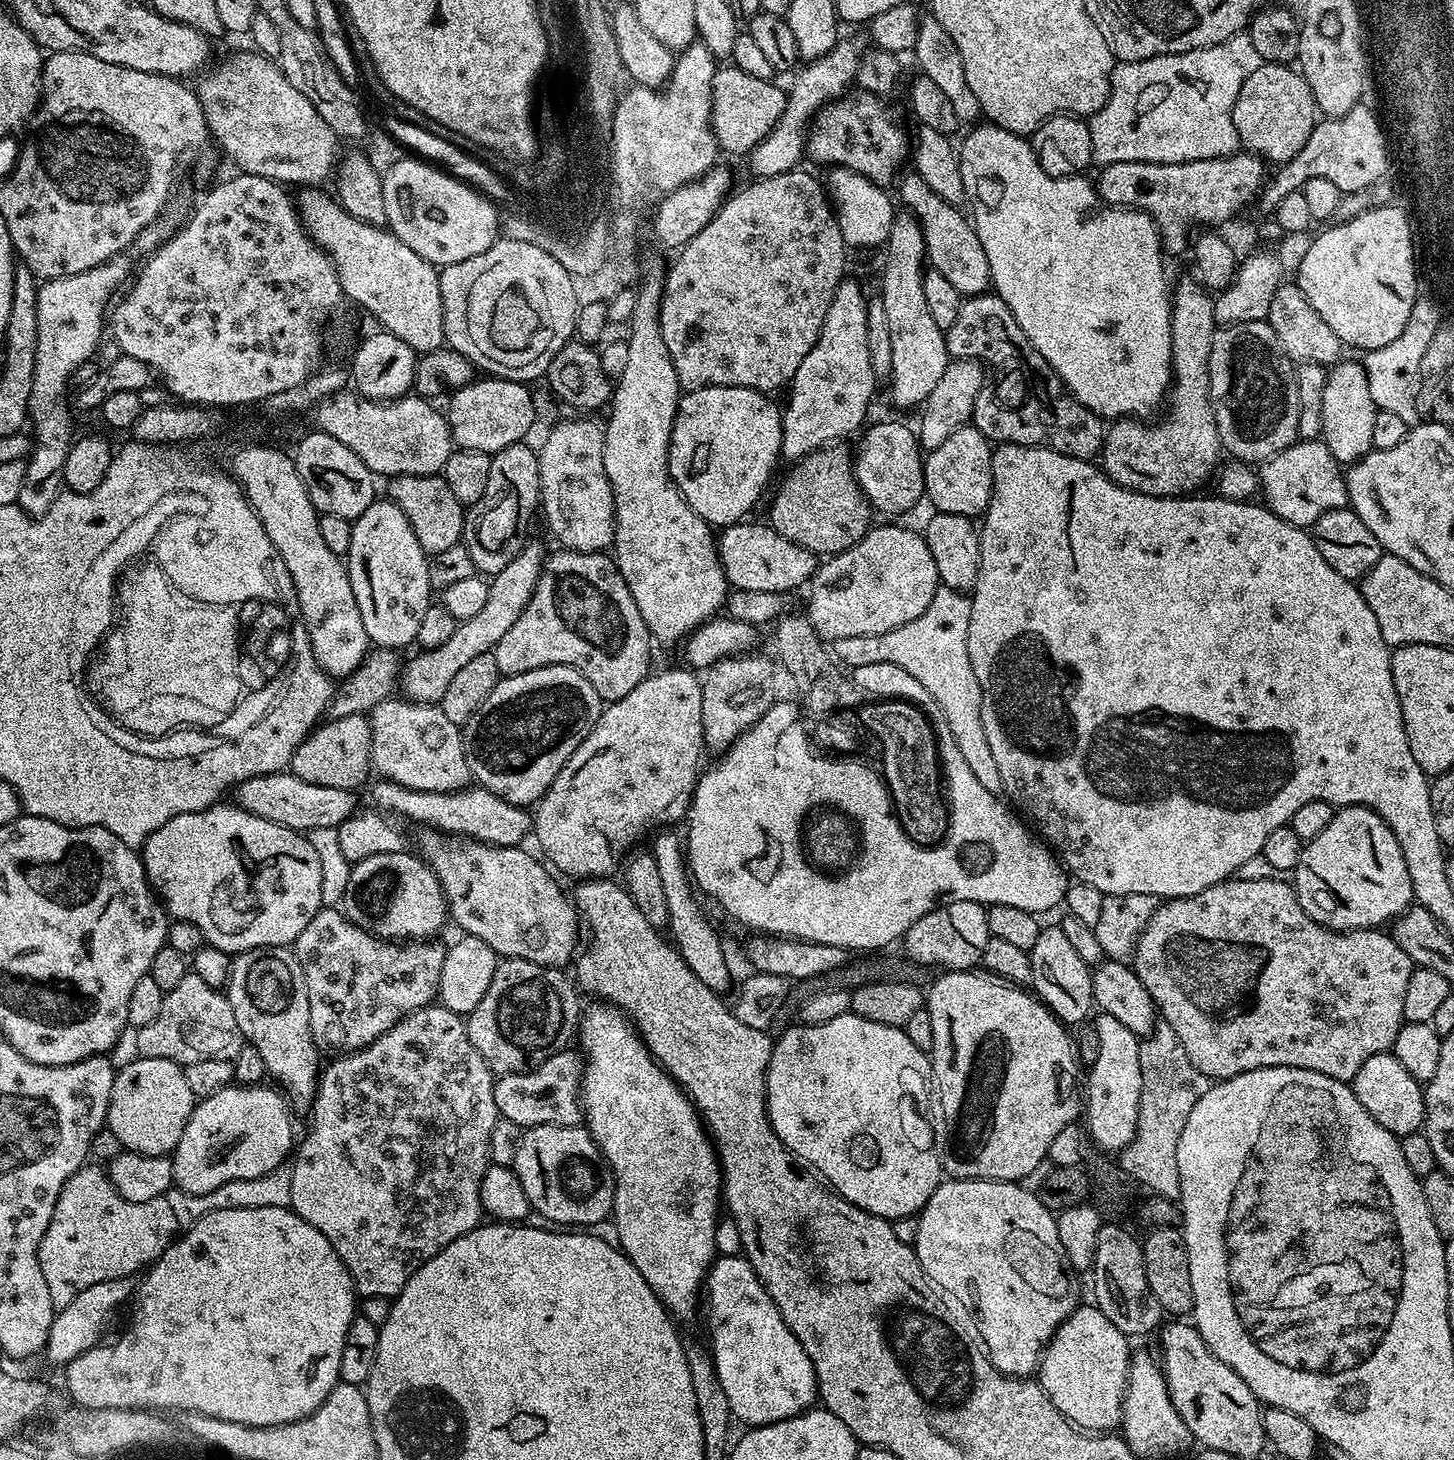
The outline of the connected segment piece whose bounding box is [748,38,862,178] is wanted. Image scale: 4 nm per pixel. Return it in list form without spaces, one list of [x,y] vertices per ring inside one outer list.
[[[841,38],[837,40],[834,50],[830,50],[830,54],[811,61],[795,73],[796,81],[793,82],[792,89],[789,87],[786,92],[788,101],[782,118],[778,118],[774,130],[770,130],[767,138],[748,154],[753,175],[760,178],[777,176],[779,173],[793,171],[799,165],[797,163],[803,161],[812,117],[849,91],[850,85],[855,81],[856,71],[860,68],[861,59],[861,49],[856,49],[855,42]]]

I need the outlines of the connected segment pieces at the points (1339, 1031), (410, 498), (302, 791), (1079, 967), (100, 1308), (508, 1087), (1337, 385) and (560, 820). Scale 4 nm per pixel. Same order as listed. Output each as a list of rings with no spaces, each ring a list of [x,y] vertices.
[[[1229,878],[1221,884],[1210,886],[1193,896],[1177,896],[1163,901],[1141,933],[1134,951],[1134,967],[1142,986],[1150,990],[1150,998],[1156,1003],[1163,1023],[1169,1024],[1178,1034],[1190,1062],[1213,1081],[1229,1080],[1243,1072],[1274,1066],[1290,1066],[1314,1070],[1335,1080],[1351,1082],[1362,1070],[1362,1062],[1379,1052],[1387,1052],[1398,1038],[1398,1030],[1405,1023],[1402,1001],[1406,998],[1406,985],[1413,970],[1411,958],[1392,940],[1387,931],[1375,928],[1359,928],[1357,932],[1333,932],[1323,928],[1306,910],[1302,910],[1296,889],[1284,878],[1261,878],[1258,881],[1242,881]]]
[[[443,475],[393,476],[387,481],[387,499],[393,500],[406,514],[410,526],[414,526],[414,538],[429,557],[461,543],[464,535],[465,505],[454,498],[450,486],[446,486]]]
[[[291,770],[271,772],[250,778],[236,785],[234,789],[236,807],[254,814],[258,818],[266,818],[278,826],[286,826],[295,832],[307,834],[316,827],[339,828],[346,818],[356,815],[357,793],[350,788],[334,786],[314,786],[314,782],[306,782],[298,778]]]
[[[1048,926],[1041,927],[1040,933],[1038,934],[1038,942],[1034,942],[1034,946],[1032,947],[1031,953],[1032,957],[1032,982],[1031,987],[1034,989],[1035,995],[1039,997],[1049,1010],[1052,1011],[1052,1015],[1056,1017],[1057,1020],[1063,1022],[1065,1025],[1073,1026],[1072,1024],[1079,1025],[1081,1022],[1079,1020],[1084,1020],[1088,1016],[1088,1011],[1093,1011],[1094,1001],[1092,998],[1092,968],[1086,962],[1082,962],[1082,958],[1078,958],[1077,952],[1074,950],[1074,945],[1069,942],[1066,938],[1066,934],[1062,934],[1062,930],[1058,926],[1052,926],[1052,928],[1048,928]]]
[[[133,1276],[111,1279],[107,1282],[98,1282],[90,1286],[71,1300],[70,1305],[59,1309],[51,1322],[50,1334],[44,1351],[52,1363],[63,1366],[72,1361],[78,1354],[95,1347],[100,1341],[101,1334],[108,1318],[120,1303],[128,1301],[135,1295],[138,1287],[137,1279]]]
[[[576,1050],[555,1052],[548,1054],[553,1056],[545,1055],[539,1063],[525,1071],[506,1074],[496,1080],[494,1102],[497,1113],[503,1119],[517,1124],[521,1130],[527,1130],[539,1124],[561,1124],[574,1128],[581,1123],[581,1053]]]
[[[1363,363],[1331,365],[1328,381],[1322,390],[1322,426],[1320,436],[1341,466],[1351,466],[1373,451],[1374,418],[1378,411],[1374,398],[1370,398],[1370,382]]]
[[[679,667],[680,668],[668,668],[665,672],[653,671],[642,682],[638,682],[638,686],[634,686],[634,690],[630,690],[630,694],[626,694],[626,698],[618,698],[617,700],[611,701],[611,703],[601,711],[594,730],[590,730],[590,734],[582,742],[582,746],[578,746],[578,750],[574,750],[574,754],[570,754],[570,758],[564,763],[562,770],[554,778],[552,785],[548,787],[548,791],[540,797],[538,803],[535,805],[534,836],[536,832],[536,840],[540,843],[541,850],[544,851],[545,857],[543,856],[543,859],[547,861],[557,873],[565,872],[568,876],[580,876],[576,878],[611,877],[613,875],[612,871],[614,871],[615,868],[617,871],[617,869],[621,867],[622,857],[629,851],[628,844],[634,843],[635,840],[642,839],[648,831],[647,836],[661,826],[675,825],[675,820],[683,821],[685,817],[687,817],[688,807],[692,805],[692,791],[696,789],[698,773],[702,768],[700,755],[705,755],[706,749],[704,746],[704,731],[702,730],[701,677],[687,667]]]

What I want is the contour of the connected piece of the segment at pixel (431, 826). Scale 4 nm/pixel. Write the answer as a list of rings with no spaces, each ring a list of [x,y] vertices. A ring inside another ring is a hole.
[[[377,779],[372,788],[372,800],[388,812],[397,812],[416,824],[425,824],[428,830],[440,834],[451,834],[469,840],[481,840],[483,844],[516,846],[520,839],[530,832],[530,816],[523,807],[498,798],[490,790],[479,786],[469,786],[459,792],[419,792],[410,790],[393,780]]]

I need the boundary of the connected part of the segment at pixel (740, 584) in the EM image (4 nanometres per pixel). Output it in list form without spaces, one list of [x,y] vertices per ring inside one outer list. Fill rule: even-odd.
[[[767,523],[729,524],[719,533],[716,553],[720,555],[722,570],[733,589],[774,590],[795,593],[811,581],[818,567],[817,553],[806,550],[786,538],[782,538]]]

